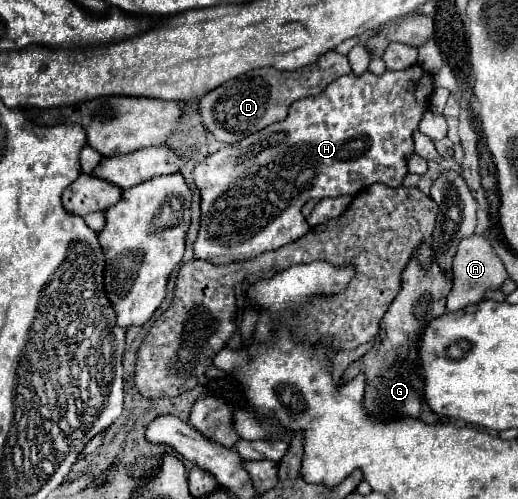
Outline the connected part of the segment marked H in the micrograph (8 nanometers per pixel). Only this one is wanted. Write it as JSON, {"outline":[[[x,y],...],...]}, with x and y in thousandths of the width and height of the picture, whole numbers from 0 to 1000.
{"outline":[[[795,130],[772,146],[672,146],[641,162],[610,194],[568,202],[548,242],[390,319],[371,347],[390,387],[390,451],[375,487],[375,515],[413,531],[490,519],[510,503],[537,499],[583,475],[579,419],[598,399],[687,391],[718,367],[772,375],[788,347],[788,315],[799,307],[799,267],[830,218],[838,166],[838,150],[822,146],[811,130]]]}

